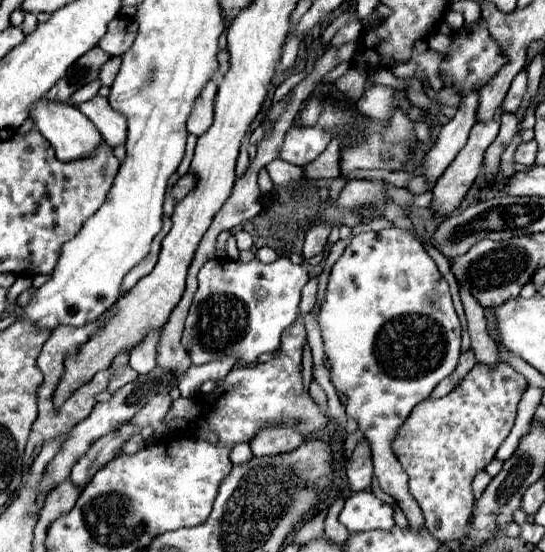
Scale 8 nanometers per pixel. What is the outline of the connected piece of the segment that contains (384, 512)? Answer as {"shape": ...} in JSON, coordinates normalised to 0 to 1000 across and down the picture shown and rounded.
{"shape":[[[651,891],[633,906],[633,920],[622,931],[622,946],[648,967],[670,960],[717,960],[721,920],[717,913],[684,899],[684,891]]]}

